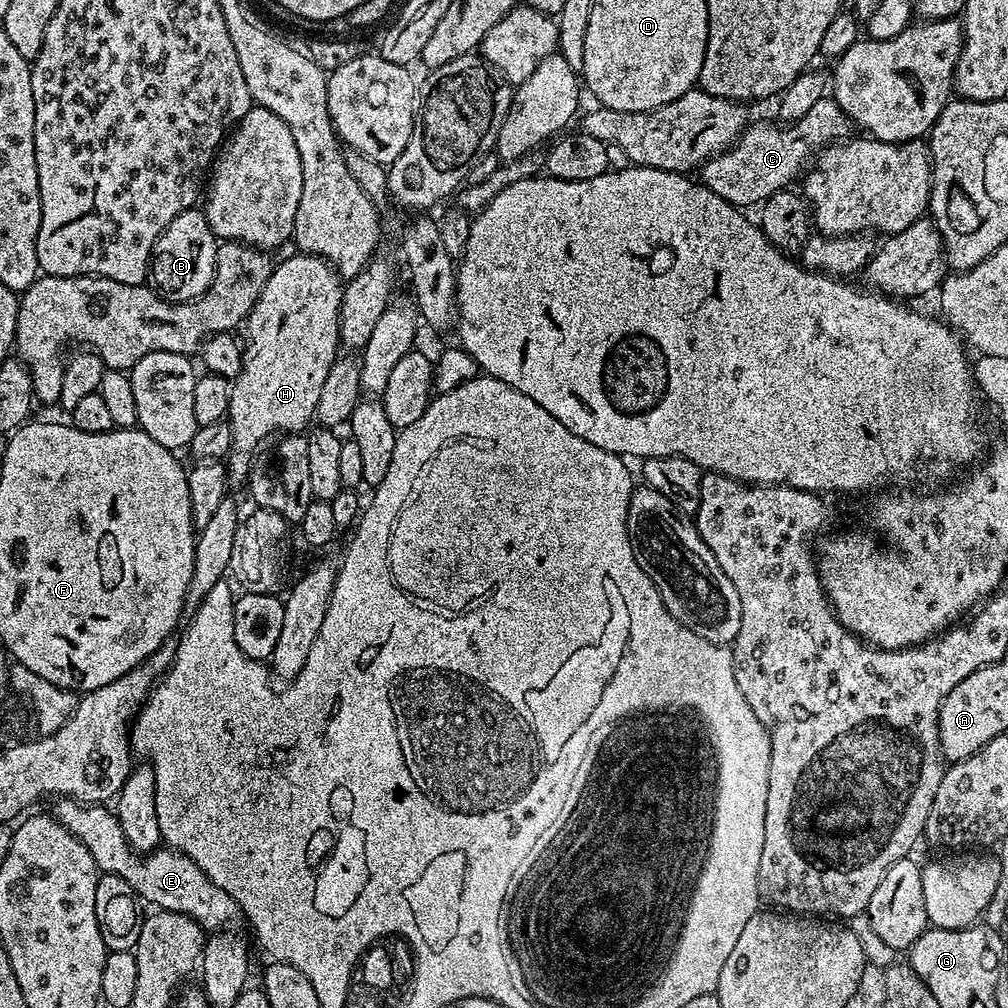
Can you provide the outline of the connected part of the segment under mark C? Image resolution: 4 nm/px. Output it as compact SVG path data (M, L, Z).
M831 98L814 102L814 106L810 106L802 118L791 121L787 126L776 124L749 123L727 152L720 152L700 165L700 183L714 190L718 198L738 209L748 210L751 204L759 206L774 193L785 191L791 185L788 183L809 167L810 161L821 148L851 137L854 132L851 118Z

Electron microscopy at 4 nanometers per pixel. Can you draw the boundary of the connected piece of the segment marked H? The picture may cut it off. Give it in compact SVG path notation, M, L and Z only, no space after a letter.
M295 255L286 257L281 264L279 261L273 267L258 302L250 310L242 328L242 332L248 335L248 341L245 339L242 344L244 357L240 373L232 384L226 417L232 431L232 450L226 457L226 471L233 485L243 485L247 481L248 473L254 464L252 451L267 436L272 436L275 432L300 434L313 423L322 386L325 385L331 364L338 357L336 348L341 347L340 307L344 298L342 277L320 256Z

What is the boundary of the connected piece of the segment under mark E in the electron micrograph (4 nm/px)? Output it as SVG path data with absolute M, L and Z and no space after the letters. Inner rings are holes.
M67 798L57 799L55 804L56 821L66 826L66 830L70 830L70 834L74 834L74 838L78 838L78 842L90 850L90 858L94 858L97 869L101 873L109 872L126 878L145 905L152 904L148 906L162 912L182 912L194 918L194 922L198 922L198 926L208 934L232 930L237 927L236 923L241 923L242 913L234 898L230 898L222 886L216 886L184 852L161 846L141 854L122 832L122 826L111 807L81 804L78 800Z

